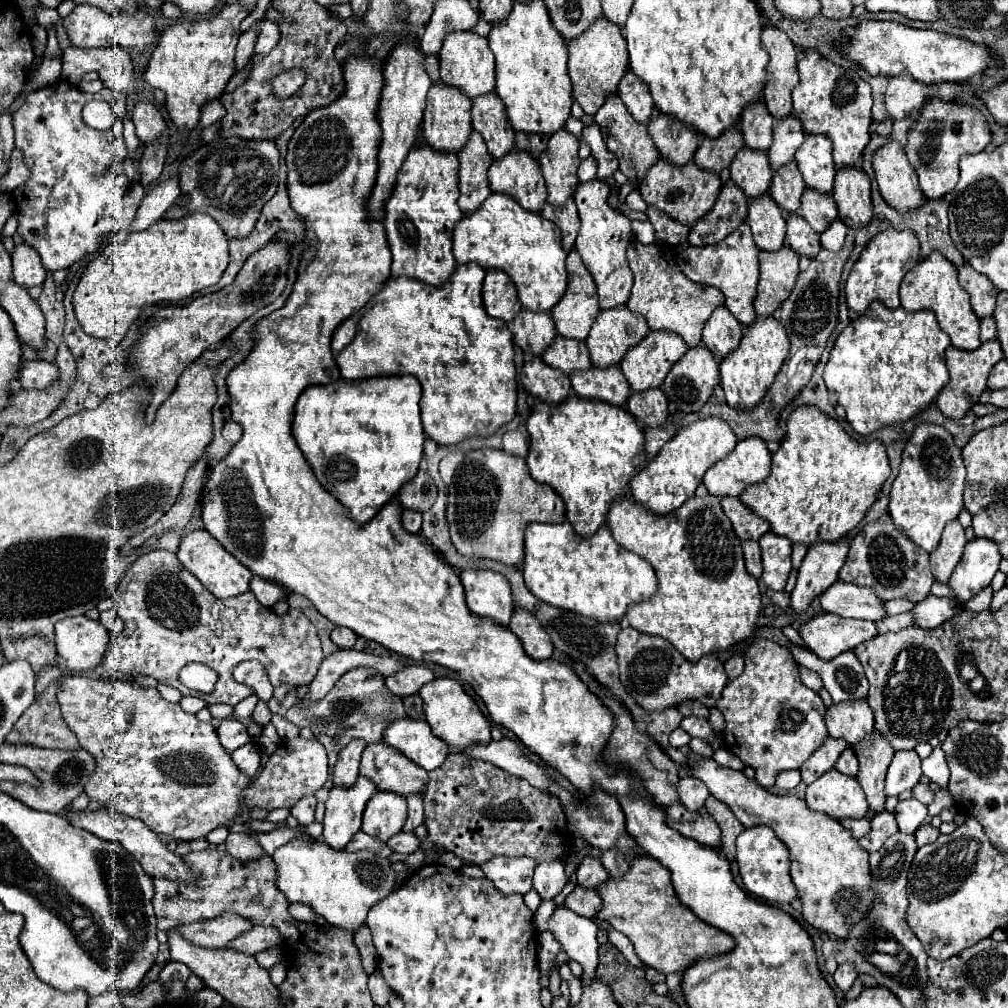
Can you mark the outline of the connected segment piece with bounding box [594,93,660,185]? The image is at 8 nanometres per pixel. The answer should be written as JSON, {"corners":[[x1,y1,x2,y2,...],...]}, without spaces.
{"corners":[[612,93,608,95,608,99,604,101,604,105,598,109,598,113,594,115,594,121,600,125,600,127,606,127,608,133,610,133,610,139,606,141,606,147,618,157,620,161,620,171,630,179,634,181,634,185,638,185,642,181,642,177,646,175,646,171,650,169,650,165,654,165,658,161,658,149,654,145,654,141,648,137,648,131,646,131,646,125,634,121,634,117,628,113,628,109,624,107,622,99]]}

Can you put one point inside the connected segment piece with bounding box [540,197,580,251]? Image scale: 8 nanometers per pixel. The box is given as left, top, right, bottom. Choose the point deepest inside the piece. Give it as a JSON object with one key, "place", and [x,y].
{"place":[565,216]}

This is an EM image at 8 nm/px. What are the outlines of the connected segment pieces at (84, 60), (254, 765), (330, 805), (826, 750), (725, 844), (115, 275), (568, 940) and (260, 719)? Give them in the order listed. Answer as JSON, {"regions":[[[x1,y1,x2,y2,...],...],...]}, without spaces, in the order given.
{"regions":[[[68,47,62,55,62,77,78,85,80,77,88,71,100,73,106,87,114,91,136,91,134,67,130,53,122,47,108,49,78,49]],[[250,741,248,745,242,745,240,749,236,749,232,753,232,761,250,777,254,777,260,769,260,749,254,741]],[[358,777,354,785,334,785,326,801,322,839,334,847,344,849,360,831,362,811,368,799,376,793,376,785,368,777]],[[828,737,826,739,826,745,822,745,822,749,814,751,808,761,802,765,800,773,802,773,802,783,812,783,816,781,822,773,830,771,838,759,838,755,846,749,846,741,838,741,834,737]],[[708,797,706,805,708,813,716,819,716,823,722,829,722,849,726,853,726,857,732,861,736,857,736,837,742,833,742,823,734,817,734,813,730,813,730,809,726,809,726,805,722,805,722,801,718,801,716,797]],[[188,213,182,219,160,219,144,231,130,233,122,243,108,243,98,257,88,263,74,291,74,311,86,333,98,339,122,341,128,327,138,317,142,305,160,301,182,301,194,293,216,285,228,265,228,239,220,225,208,213]],[[558,905,548,919,548,931,560,943,568,959,582,965,584,969,582,985,588,985,598,967,598,943,596,943,598,925,594,923,594,919,582,917]],[[258,701,256,709,254,709,254,713,252,713,252,719,254,719,260,727,264,727,264,725,268,725,268,723,270,723,272,713,270,713,270,709,268,709,266,701]]]}

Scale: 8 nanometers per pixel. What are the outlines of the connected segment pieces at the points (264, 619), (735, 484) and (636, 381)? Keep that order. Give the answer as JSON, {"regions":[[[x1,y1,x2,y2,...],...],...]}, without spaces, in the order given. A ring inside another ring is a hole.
{"regions":[[[150,551,142,557,138,557,124,573,112,599,114,599,114,607,118,611,118,615,124,621,124,631,116,637,114,645,108,647,108,651,104,655,104,667,108,671,118,671,118,673,130,675,130,677,134,677,138,673,154,677,154,679,158,679,158,683,176,687,184,697,188,697,188,695,198,697,206,705,226,703,226,705,234,707,242,699,246,699,254,693,250,687,234,681,232,669,242,661,248,661,248,659,260,661,266,667,266,673,274,687,282,685,282,683,300,687,300,685,310,685,310,681,314,681,314,677,318,673,318,665,324,659,316,629,300,609,290,609,290,613,286,613,286,615,276,615,270,607,264,607,262,603,258,603,258,599,254,597,252,591,246,591,228,601,220,601,208,589,204,589,202,583,192,573,188,573,180,565,176,555,170,551],[192,661,204,663,218,673,218,683,216,683,214,693,202,695,198,691,186,689,178,681,178,671,186,663,192,663]],[[760,437,738,441,722,461,716,461,704,475,708,493,716,497,738,497,744,487,760,483,770,475,770,453]],[[650,331,634,349,628,349,620,369,634,391,660,387,670,367,688,351,688,345,670,331]]]}

